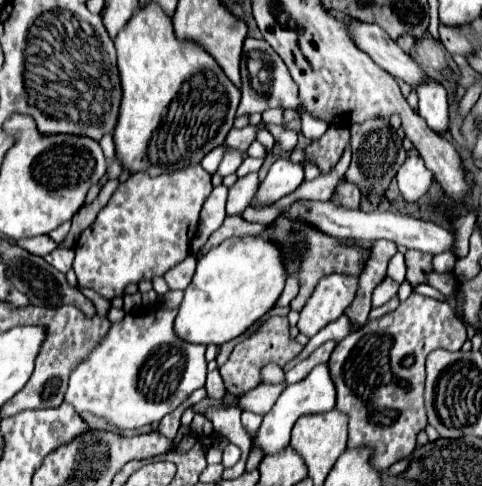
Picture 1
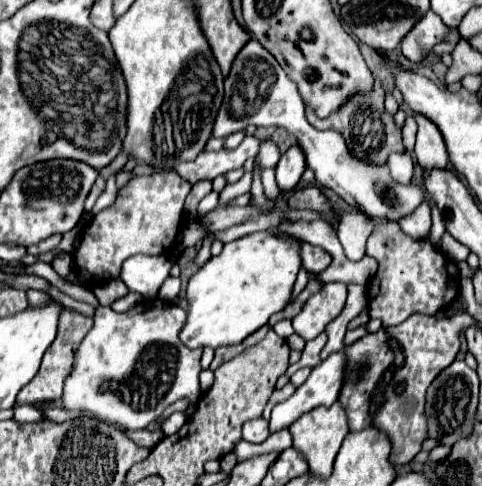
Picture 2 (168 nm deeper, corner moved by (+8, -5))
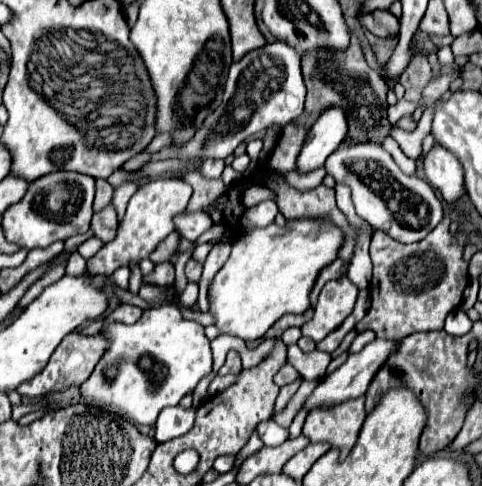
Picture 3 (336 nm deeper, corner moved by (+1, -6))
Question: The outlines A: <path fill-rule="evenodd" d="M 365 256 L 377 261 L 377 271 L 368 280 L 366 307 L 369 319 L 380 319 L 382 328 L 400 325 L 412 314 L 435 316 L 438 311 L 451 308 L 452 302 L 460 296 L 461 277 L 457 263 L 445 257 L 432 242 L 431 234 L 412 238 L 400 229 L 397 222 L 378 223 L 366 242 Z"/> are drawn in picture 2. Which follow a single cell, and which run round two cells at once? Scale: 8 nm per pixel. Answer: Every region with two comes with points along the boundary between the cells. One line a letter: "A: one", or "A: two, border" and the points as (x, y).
A: one

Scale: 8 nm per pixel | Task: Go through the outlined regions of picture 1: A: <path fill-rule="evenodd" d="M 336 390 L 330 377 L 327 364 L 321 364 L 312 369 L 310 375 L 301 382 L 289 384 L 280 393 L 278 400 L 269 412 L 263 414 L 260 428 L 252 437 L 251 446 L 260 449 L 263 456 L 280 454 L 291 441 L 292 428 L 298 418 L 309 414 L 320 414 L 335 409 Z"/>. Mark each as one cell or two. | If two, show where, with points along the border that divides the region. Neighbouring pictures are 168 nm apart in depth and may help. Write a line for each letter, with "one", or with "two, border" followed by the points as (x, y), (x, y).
A: one

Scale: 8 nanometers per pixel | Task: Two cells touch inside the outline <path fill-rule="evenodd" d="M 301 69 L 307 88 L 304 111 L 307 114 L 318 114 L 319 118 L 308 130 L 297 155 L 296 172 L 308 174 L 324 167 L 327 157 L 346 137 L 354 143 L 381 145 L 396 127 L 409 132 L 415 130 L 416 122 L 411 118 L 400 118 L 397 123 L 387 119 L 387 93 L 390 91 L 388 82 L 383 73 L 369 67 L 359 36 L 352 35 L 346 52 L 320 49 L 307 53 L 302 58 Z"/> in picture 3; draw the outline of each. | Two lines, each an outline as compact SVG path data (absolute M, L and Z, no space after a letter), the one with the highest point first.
M352 35L346 52L320 49L307 53L302 58L301 69L307 88L304 111L307 114L321 115L328 109L341 109L347 119L347 137L352 142L381 145L396 127L409 132L415 130L416 122L411 118L400 118L397 123L391 123L387 119L387 93L390 91L388 82L383 73L369 67L359 36Z
M328 109L326 113L321 113L316 121L308 130L297 155L296 172L300 174L308 174L312 170L324 167L327 157L347 137L347 119L341 109Z

